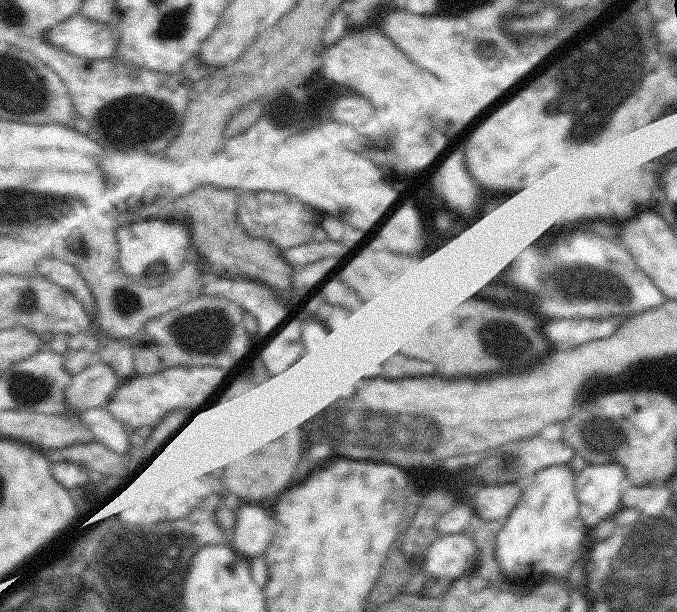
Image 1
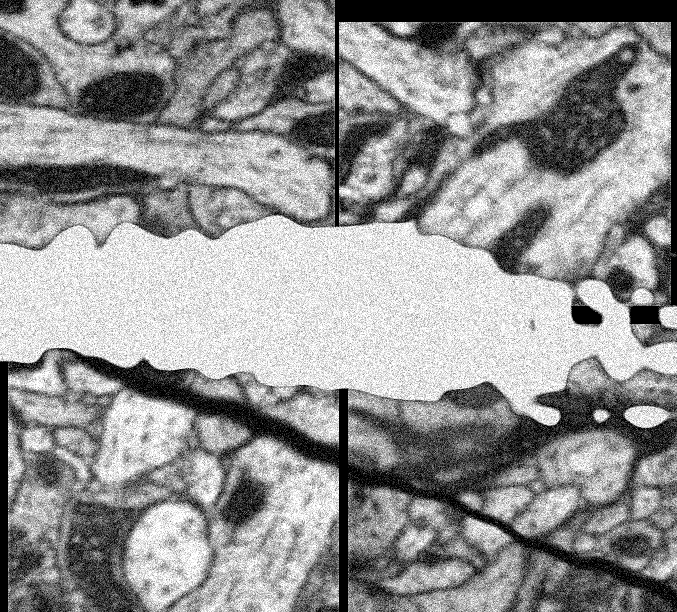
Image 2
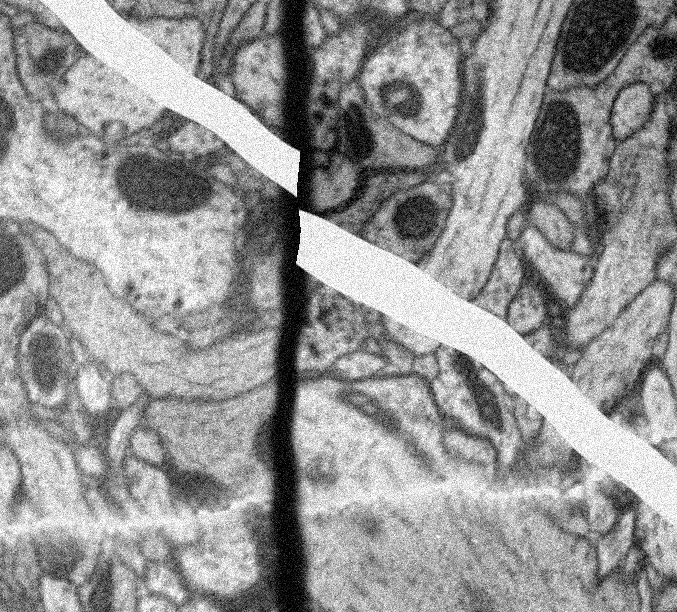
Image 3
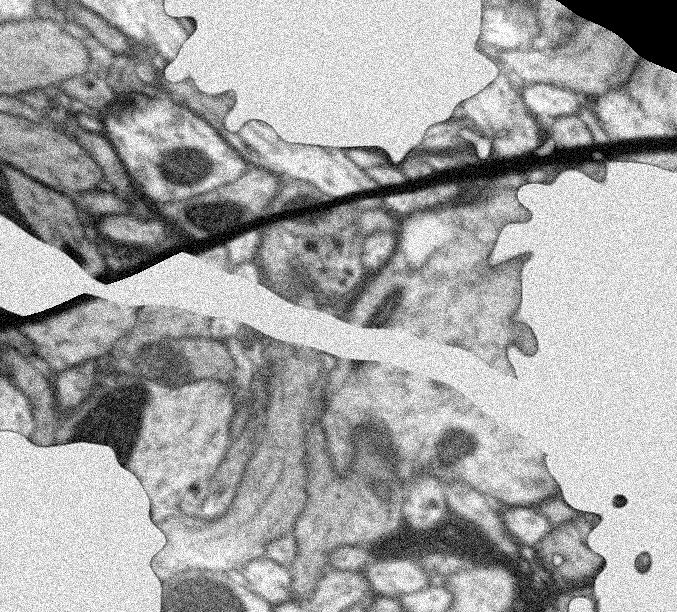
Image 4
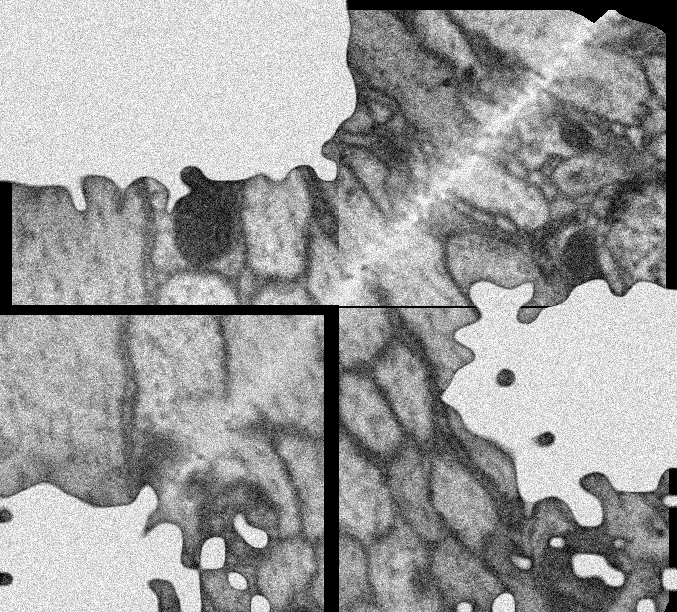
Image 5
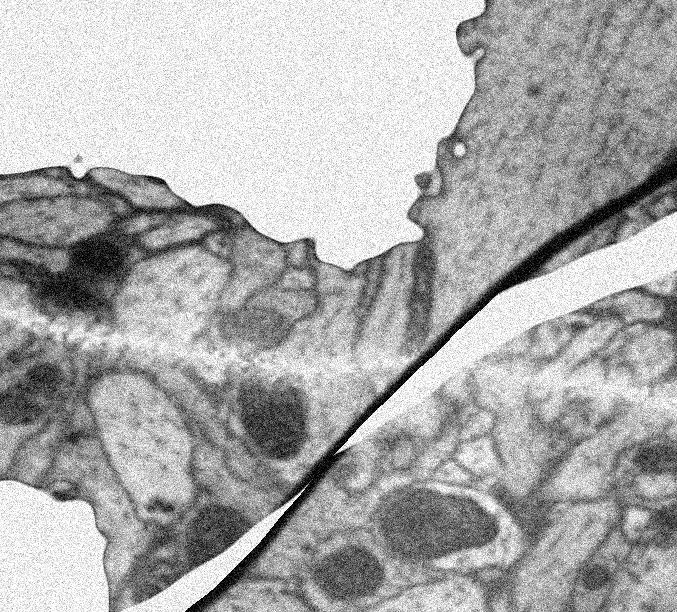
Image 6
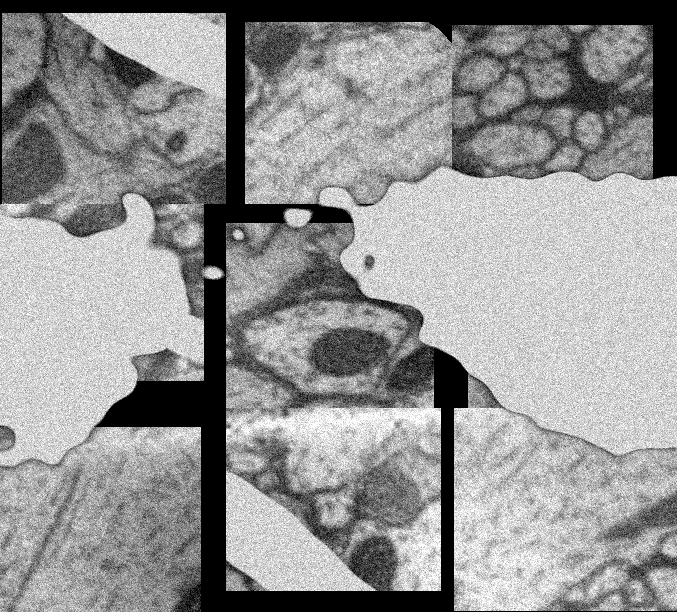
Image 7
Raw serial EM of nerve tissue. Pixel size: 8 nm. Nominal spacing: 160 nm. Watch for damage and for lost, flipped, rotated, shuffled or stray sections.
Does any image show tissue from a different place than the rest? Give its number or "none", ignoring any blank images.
5

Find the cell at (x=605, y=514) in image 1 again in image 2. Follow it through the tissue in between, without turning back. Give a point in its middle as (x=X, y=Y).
(x=548, y=511)

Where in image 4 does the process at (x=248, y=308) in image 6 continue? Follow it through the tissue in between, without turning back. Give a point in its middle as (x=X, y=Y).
(x=177, y=360)

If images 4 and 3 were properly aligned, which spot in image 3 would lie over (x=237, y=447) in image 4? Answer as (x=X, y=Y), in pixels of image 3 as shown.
(x=217, y=317)

